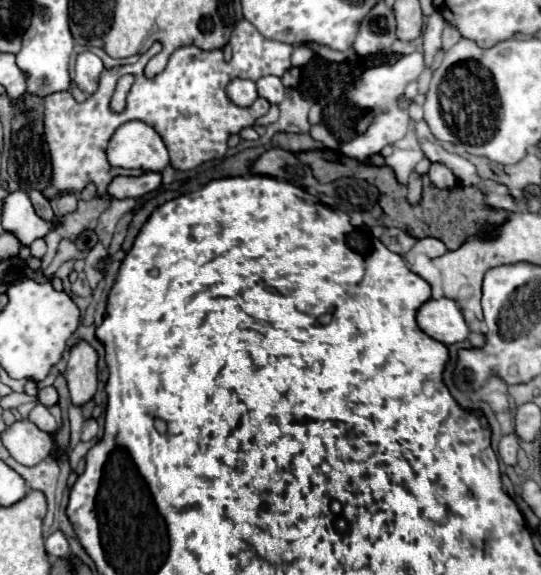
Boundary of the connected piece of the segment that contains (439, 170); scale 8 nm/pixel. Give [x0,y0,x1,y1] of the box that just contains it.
[429,162,457,188]

